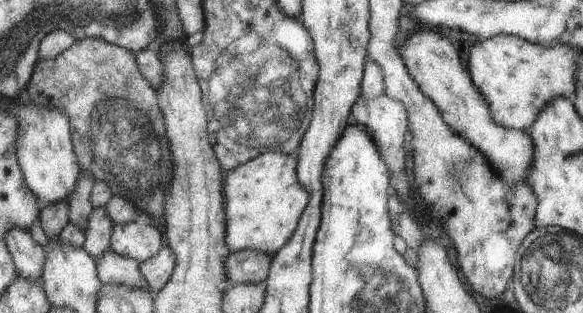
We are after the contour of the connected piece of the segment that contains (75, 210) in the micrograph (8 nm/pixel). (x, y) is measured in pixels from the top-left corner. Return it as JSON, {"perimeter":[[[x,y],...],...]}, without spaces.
{"perimeter":[[[83,171],[76,191],[69,199],[71,222],[75,223],[81,230],[88,229],[90,214],[95,209],[90,201],[95,183],[95,176],[89,176],[88,172]]]}

